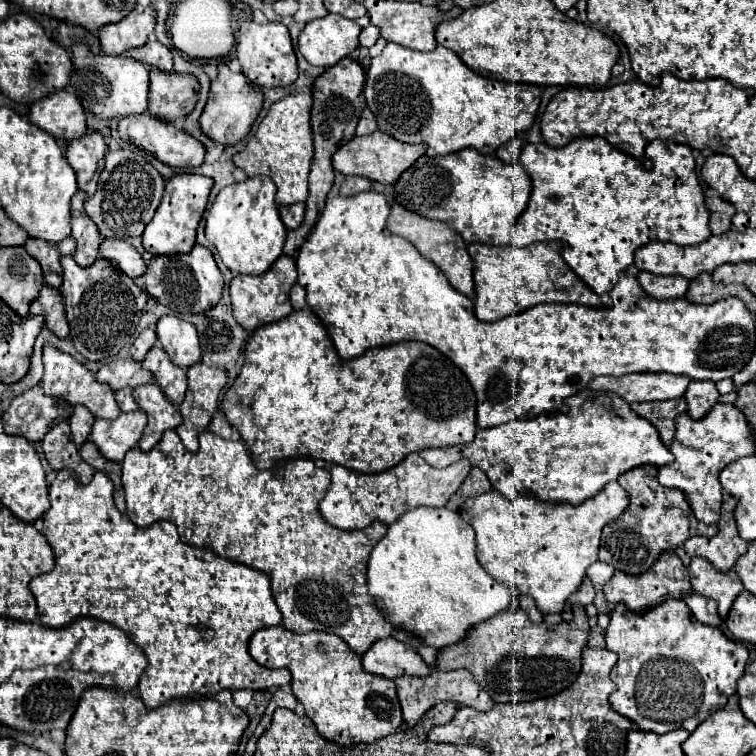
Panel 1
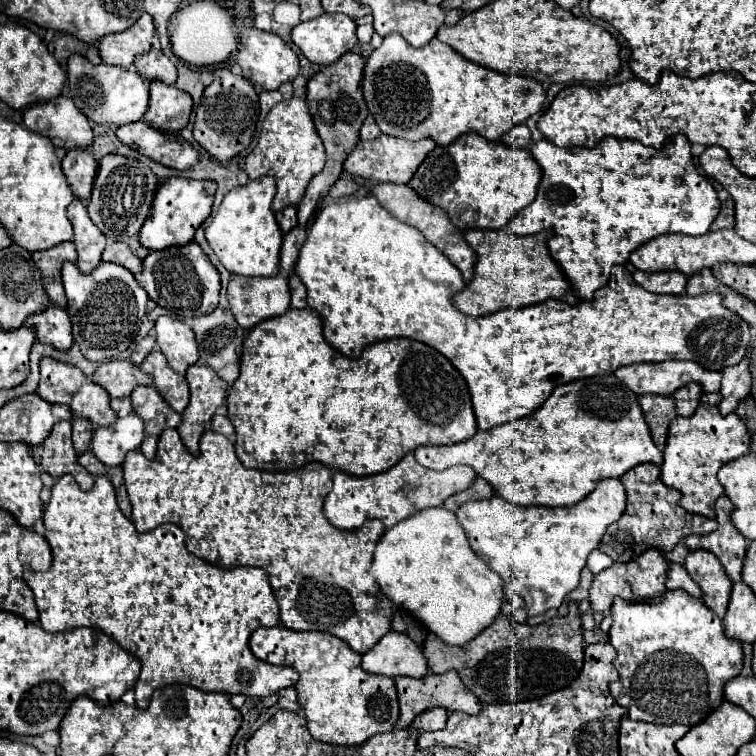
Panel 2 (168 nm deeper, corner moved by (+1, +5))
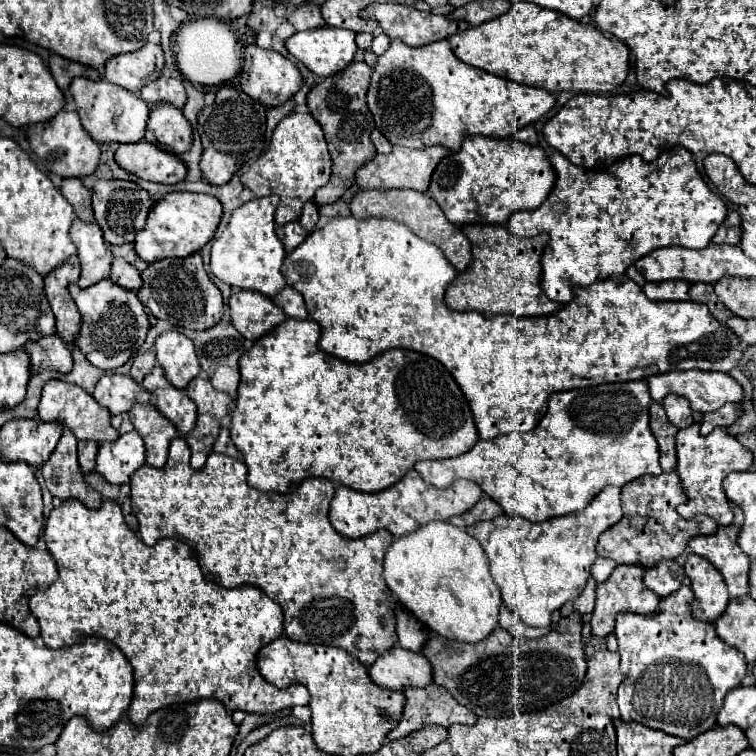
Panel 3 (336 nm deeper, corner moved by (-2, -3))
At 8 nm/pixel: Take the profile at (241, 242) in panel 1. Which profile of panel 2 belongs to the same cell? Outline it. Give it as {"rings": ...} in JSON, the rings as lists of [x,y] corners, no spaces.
{"rings":[[[272,177],[248,181],[244,187],[236,187],[224,197],[216,217],[206,227],[206,239],[210,249],[216,253],[220,263],[230,273],[248,275],[248,277],[278,275],[282,233],[270,209],[274,195],[276,195],[276,183]]]}

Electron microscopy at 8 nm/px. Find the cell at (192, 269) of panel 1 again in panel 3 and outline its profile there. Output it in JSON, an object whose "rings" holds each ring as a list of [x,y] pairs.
{"rings":[[[193,253],[183,259],[155,261],[141,275],[143,275],[143,287],[141,291],[137,291],[137,295],[141,303],[157,319],[165,319],[175,327],[187,327],[187,329],[209,329],[221,321],[223,315],[221,291],[207,275],[199,253]]]}

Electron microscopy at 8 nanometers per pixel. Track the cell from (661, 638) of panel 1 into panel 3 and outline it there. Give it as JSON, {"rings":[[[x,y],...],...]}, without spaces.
{"rings":[[[681,587],[673,595],[662,597],[653,615],[621,613],[615,625],[621,673],[625,675],[617,693],[621,719],[635,723],[655,719],[661,725],[647,727],[685,741],[691,741],[717,723],[723,697],[729,689],[741,685],[747,673],[745,655],[723,643],[713,623],[703,623],[693,617],[693,599],[693,591]]]}

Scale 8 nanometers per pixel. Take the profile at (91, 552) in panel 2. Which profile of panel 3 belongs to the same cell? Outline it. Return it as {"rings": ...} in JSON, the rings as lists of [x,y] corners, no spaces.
{"rings":[[[67,499],[67,501],[61,501],[59,507],[55,507],[47,519],[47,525],[45,525],[45,531],[43,531],[43,537],[47,541],[47,549],[49,553],[53,555],[55,563],[57,563],[57,569],[59,569],[59,579],[49,585],[45,591],[37,591],[35,595],[29,597],[29,609],[31,613],[37,617],[39,625],[41,625],[41,639],[47,647],[65,647],[65,645],[71,645],[75,643],[79,637],[85,635],[93,635],[93,637],[101,637],[101,639],[107,639],[111,643],[115,643],[123,655],[127,657],[127,661],[131,663],[133,667],[133,673],[135,673],[135,689],[133,689],[133,701],[129,705],[129,719],[135,723],[135,725],[141,725],[147,721],[149,713],[157,711],[159,707],[167,707],[167,705],[173,705],[173,703],[185,703],[185,701],[197,701],[197,699],[219,699],[227,709],[231,711],[245,711],[245,713],[275,713],[279,709],[285,709],[285,707],[293,707],[293,705],[307,705],[309,703],[309,691],[299,685],[299,683],[293,683],[289,687],[275,687],[271,685],[269,681],[265,681],[261,677],[261,673],[257,671],[257,663],[255,663],[255,657],[257,657],[257,651],[271,643],[273,639],[281,637],[283,633],[283,611],[281,607],[269,599],[261,589],[257,587],[251,587],[251,585],[241,585],[241,587],[235,587],[235,589],[227,589],[227,587],[221,587],[213,581],[207,581],[201,573],[201,567],[197,563],[197,557],[195,557],[195,551],[183,543],[181,539],[161,539],[157,541],[153,547],[145,545],[125,523],[123,519],[123,513],[121,513],[121,507],[119,503],[113,503],[111,499],[103,501],[103,505],[99,509],[89,509],[89,507],[83,507],[81,501],[77,499]]]}

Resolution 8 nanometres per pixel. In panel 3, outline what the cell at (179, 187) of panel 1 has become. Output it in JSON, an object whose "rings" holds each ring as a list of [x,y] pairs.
{"rings":[[[167,193],[149,211],[147,225],[135,237],[135,251],[145,263],[153,263],[165,257],[187,257],[197,253],[215,233],[221,221],[223,209],[217,199],[201,193]]]}

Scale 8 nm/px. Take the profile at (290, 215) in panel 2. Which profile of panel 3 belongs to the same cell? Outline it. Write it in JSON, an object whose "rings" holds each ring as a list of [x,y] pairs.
{"rings":[[[291,221],[291,223],[287,223],[287,225],[279,225],[279,227],[277,227],[277,235],[279,235],[279,239],[283,241],[287,253],[291,253],[293,249],[297,249],[299,243],[307,237],[307,233],[305,233],[305,229],[299,225],[299,221]]]}

